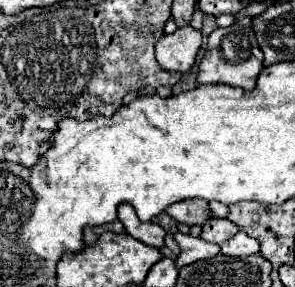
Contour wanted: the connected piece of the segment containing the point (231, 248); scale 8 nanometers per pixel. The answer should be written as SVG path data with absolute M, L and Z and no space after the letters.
M238 232L234 238L224 242L220 248L222 248L220 252L228 254L228 256L250 256L250 254L258 254L260 244L252 236Z

